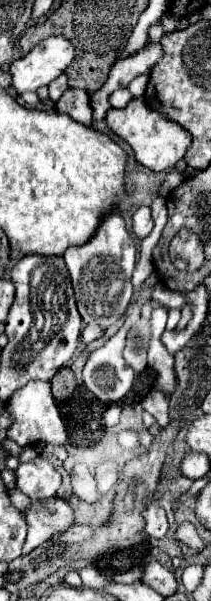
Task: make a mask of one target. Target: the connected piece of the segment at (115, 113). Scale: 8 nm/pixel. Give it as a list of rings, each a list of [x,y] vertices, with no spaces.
[[[131,99],[125,109],[111,109],[105,117],[107,127],[121,137],[135,153],[135,159],[139,165],[151,169],[151,171],[167,171],[175,167],[177,161],[183,159],[183,153],[191,145],[189,133],[183,131],[181,125],[175,125],[173,121],[167,121],[161,113],[147,107],[143,99]]]

